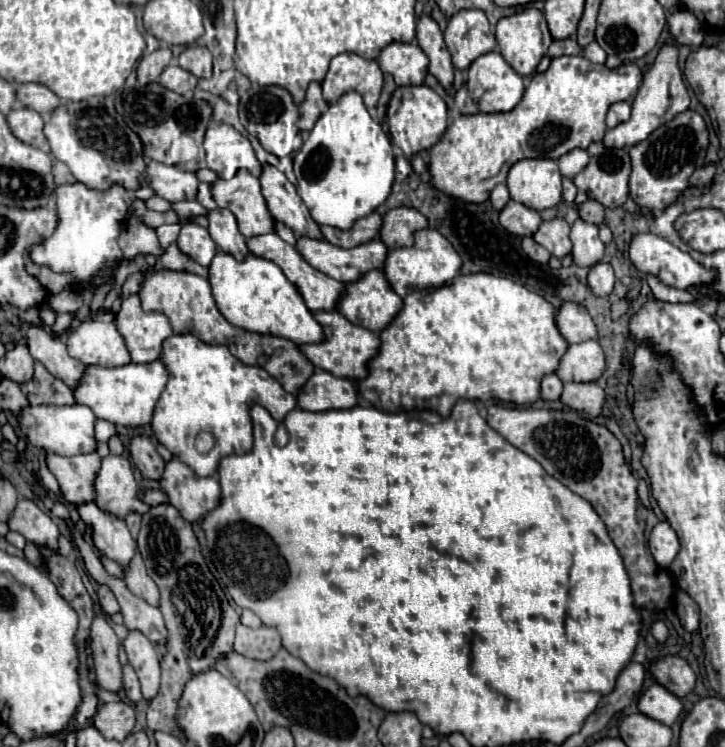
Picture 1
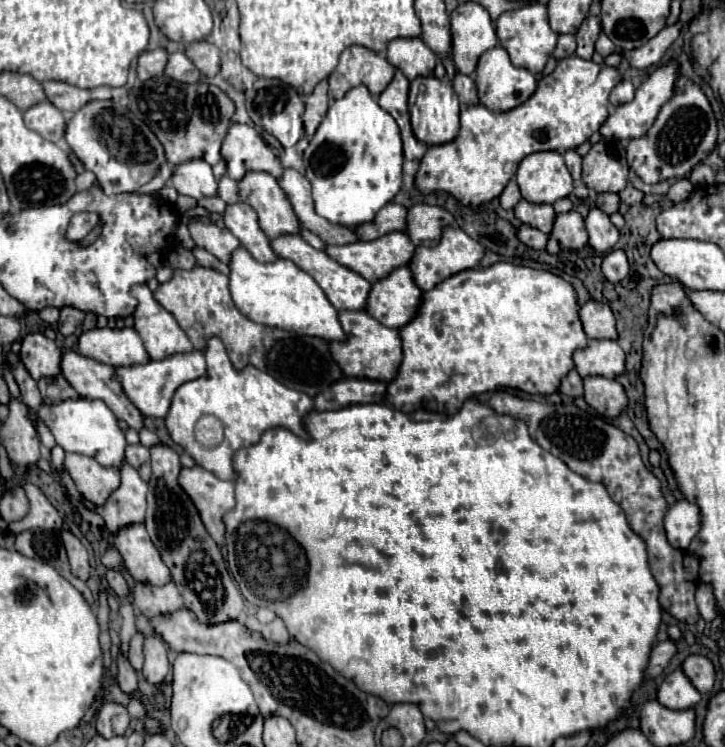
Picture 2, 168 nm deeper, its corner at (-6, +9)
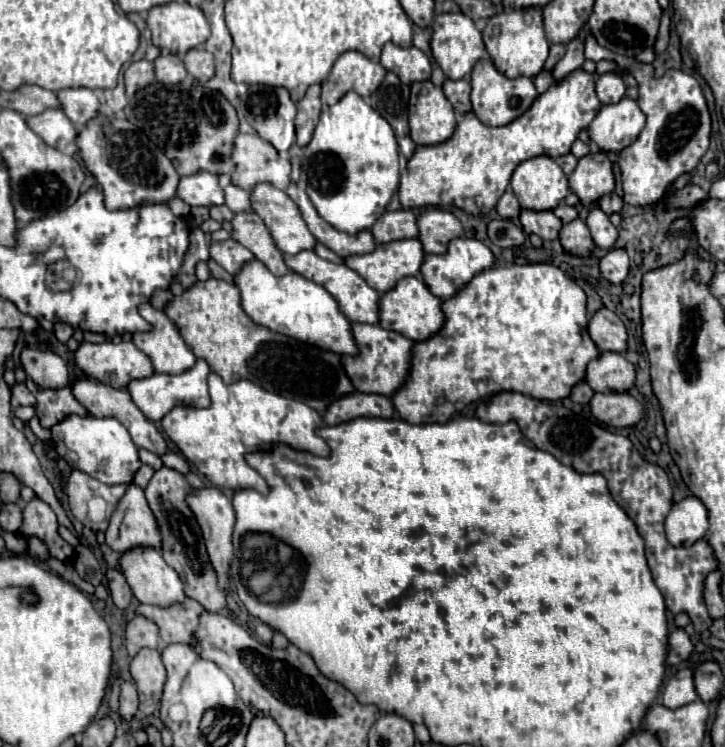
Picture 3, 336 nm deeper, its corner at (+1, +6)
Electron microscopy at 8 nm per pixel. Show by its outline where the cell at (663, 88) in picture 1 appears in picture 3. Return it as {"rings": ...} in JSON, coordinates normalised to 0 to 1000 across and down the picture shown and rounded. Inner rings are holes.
{"rings":[[[863,129],[850,139],[830,142],[817,166],[811,169],[811,179],[828,201],[855,203],[877,187],[888,166],[891,155],[883,147],[880,137]]]}

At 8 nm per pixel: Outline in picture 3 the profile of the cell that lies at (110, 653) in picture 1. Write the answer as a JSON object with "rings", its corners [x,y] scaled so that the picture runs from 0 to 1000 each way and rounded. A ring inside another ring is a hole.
{"rings":[[[168,913],[166,918],[166,956],[168,961],[177,967],[190,948],[190,929],[188,929],[188,918],[182,913]]]}

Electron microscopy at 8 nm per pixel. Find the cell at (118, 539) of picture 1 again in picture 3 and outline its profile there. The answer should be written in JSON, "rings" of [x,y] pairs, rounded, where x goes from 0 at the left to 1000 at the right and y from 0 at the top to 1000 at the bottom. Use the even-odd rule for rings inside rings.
{"rings":[[[185,731],[174,739],[166,742],[166,763],[177,779],[177,784],[182,787],[185,798],[196,806],[196,809],[215,809],[215,811],[232,811],[240,806],[254,803],[254,782],[251,776],[243,771],[243,766],[226,752],[226,747],[221,744],[221,736],[207,734],[207,731]]]}

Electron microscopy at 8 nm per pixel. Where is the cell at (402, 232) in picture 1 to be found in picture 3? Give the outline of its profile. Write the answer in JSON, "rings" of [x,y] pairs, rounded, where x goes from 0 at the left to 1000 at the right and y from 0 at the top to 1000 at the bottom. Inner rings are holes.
{"rings":[[[588,281],[577,289],[577,321],[588,340],[615,337],[618,321],[640,316],[634,295],[615,281]]]}

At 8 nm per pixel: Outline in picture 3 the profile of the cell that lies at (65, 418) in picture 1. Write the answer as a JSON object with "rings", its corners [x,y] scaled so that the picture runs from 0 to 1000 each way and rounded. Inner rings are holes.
{"rings":[[[99,554],[74,568],[69,578],[77,608],[83,613],[88,613],[99,627],[119,632],[143,648],[179,648],[188,627],[196,621],[190,613],[190,597],[182,592],[177,576],[160,560]]]}

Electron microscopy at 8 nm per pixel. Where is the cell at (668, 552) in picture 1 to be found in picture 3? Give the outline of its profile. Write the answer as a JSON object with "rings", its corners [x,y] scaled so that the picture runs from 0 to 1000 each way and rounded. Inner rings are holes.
{"rings":[[[949,664],[927,677],[916,696],[919,720],[927,731],[954,731],[977,710],[977,688],[971,675]]]}

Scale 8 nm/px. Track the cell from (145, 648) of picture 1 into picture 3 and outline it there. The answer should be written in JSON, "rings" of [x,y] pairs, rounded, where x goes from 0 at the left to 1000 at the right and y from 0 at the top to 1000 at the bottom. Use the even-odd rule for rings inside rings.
{"rings":[[[196,867],[179,889],[179,902],[188,913],[193,932],[190,953],[193,959],[207,959],[221,940],[223,918],[229,910],[229,897],[221,884],[221,873],[212,867]]]}

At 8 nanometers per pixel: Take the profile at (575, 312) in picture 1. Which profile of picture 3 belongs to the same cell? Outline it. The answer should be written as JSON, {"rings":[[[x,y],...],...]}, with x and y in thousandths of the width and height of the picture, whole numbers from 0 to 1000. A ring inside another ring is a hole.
{"rings":[[[828,412],[811,428],[811,447],[825,469],[861,471],[863,469],[863,439],[858,428],[839,412]]]}

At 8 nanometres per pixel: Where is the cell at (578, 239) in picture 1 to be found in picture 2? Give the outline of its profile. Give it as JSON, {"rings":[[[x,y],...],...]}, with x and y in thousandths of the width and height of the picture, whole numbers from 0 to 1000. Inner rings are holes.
{"rings":[[[818,277],[812,282],[812,290],[807,293],[810,309],[812,309],[812,328],[826,336],[837,339],[851,323],[854,323],[854,307],[843,299],[840,288],[832,285],[829,280]]]}

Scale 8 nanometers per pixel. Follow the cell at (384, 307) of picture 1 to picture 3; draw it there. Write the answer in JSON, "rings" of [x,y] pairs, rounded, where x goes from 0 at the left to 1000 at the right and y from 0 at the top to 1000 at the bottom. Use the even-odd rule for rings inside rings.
{"rings":[[[560,369],[554,375],[549,375],[549,380],[530,391],[524,396],[524,428],[521,434],[530,439],[530,442],[543,442],[571,458],[579,458],[579,455],[588,455],[593,452],[599,444],[604,444],[612,434],[612,420],[607,415],[607,399],[596,396],[596,391],[590,388],[590,383],[582,378],[582,372],[577,369]]]}

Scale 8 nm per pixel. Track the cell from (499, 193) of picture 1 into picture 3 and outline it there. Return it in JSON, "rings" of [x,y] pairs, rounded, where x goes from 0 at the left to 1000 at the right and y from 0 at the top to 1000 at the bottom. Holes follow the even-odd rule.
{"rings":[[[701,252],[695,260],[692,260],[692,265],[687,268],[687,273],[684,273],[684,281],[687,281],[687,286],[692,289],[692,292],[701,292],[701,295],[714,295],[714,286],[717,286],[717,273],[714,273],[714,268],[712,268],[712,262],[709,262],[709,257]]]}

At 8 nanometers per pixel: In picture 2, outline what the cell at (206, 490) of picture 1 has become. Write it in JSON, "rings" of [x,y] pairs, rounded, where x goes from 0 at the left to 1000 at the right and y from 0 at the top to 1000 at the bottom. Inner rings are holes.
{"rings":[[[269,622],[250,631],[247,649],[269,673],[288,716],[305,732],[310,727],[308,689],[324,679],[324,647],[308,644],[280,625]]]}

